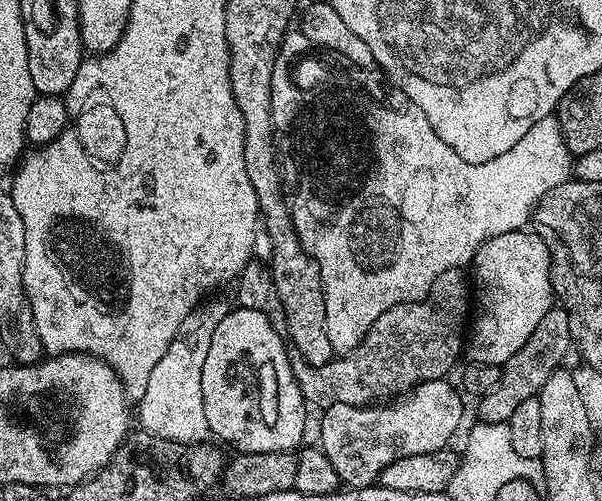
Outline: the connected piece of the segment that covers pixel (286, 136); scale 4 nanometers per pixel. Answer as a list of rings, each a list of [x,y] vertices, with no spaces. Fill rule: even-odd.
[[[341,57],[333,59],[332,65],[326,73],[326,79],[322,83],[318,83],[316,87],[294,87],[290,83],[290,77],[286,74],[286,87],[294,90],[294,95],[290,98],[288,105],[280,105],[278,86],[275,83],[272,85],[272,119],[275,132],[280,136],[280,155],[283,160],[294,159],[295,165],[298,166],[298,184],[295,185],[294,195],[292,191],[292,198],[289,200],[290,220],[293,223],[296,222],[298,215],[310,215],[310,219],[314,219],[314,215],[318,215],[318,211],[314,211],[314,207],[318,207],[318,195],[358,195],[358,203],[366,203],[366,219],[358,219],[358,227],[350,227],[350,235],[334,235],[334,243],[342,243],[342,251],[334,251],[334,259],[326,259],[326,267],[318,267],[322,278],[322,292],[324,293],[322,314],[326,321],[328,341],[336,353],[355,351],[360,345],[360,341],[364,341],[371,325],[385,311],[392,310],[397,303],[417,303],[425,300],[429,296],[436,277],[440,277],[440,273],[465,268],[465,263],[467,266],[473,260],[474,255],[480,249],[480,245],[484,245],[487,239],[500,237],[500,233],[523,230],[531,222],[538,202],[549,191],[567,182],[572,175],[572,156],[566,147],[566,137],[562,134],[562,126],[558,124],[554,115],[536,121],[536,125],[532,125],[532,129],[528,129],[528,133],[524,133],[524,137],[520,137],[520,141],[516,141],[516,145],[512,145],[512,149],[508,149],[506,153],[500,153],[500,157],[492,157],[490,161],[483,163],[469,163],[464,157],[460,157],[460,153],[456,153],[456,149],[444,145],[440,141],[440,137],[434,135],[432,125],[428,125],[422,111],[417,109],[388,111],[390,103],[386,100],[385,89],[382,88],[383,80],[381,78],[378,78],[379,80],[373,79],[370,74],[371,72],[367,68],[357,67],[352,61]],[[374,115],[380,115],[380,121],[374,130],[374,139],[376,146],[380,148],[382,161],[386,164],[387,174],[391,178],[390,201],[388,203],[374,203],[374,195],[362,195],[362,127],[370,127],[370,119],[374,119]]]

